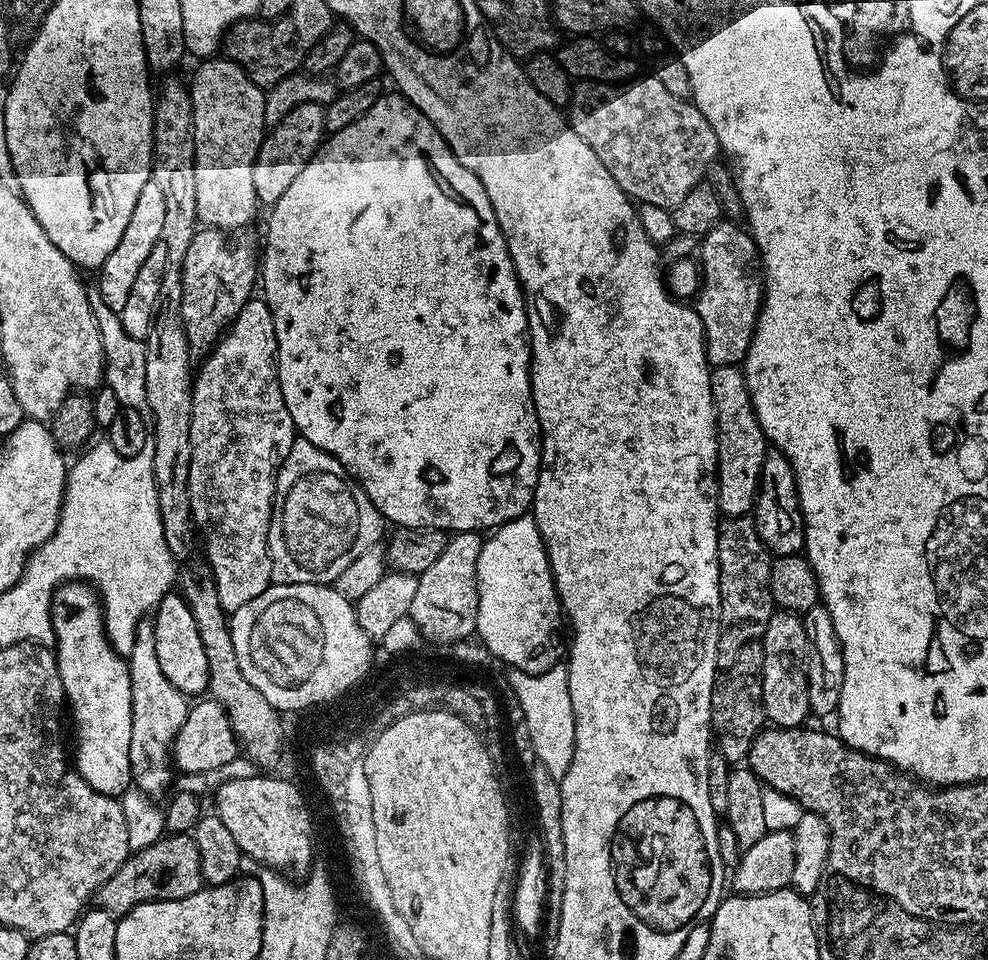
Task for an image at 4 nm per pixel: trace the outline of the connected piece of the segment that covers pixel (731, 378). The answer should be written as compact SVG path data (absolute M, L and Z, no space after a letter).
M737 365L711 369L710 394L716 415L716 507L724 518L747 516L756 502L764 454L770 445L758 422L746 378Z

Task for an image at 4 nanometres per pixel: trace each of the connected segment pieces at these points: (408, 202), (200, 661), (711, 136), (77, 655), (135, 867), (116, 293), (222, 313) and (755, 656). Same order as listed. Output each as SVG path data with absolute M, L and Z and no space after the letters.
M382 95L378 98L378 102L374 102L374 106L370 106L370 110L366 110L366 114L362 114L362 118L358 118L358 122L350 122L346 130L333 132L325 139L316 157L308 163L306 170L302 170L302 174L298 174L298 178L294 178L294 182L286 189L286 194L282 194L282 198L278 198L278 202L271 205L270 212L272 217L268 220L268 241L264 244L264 252L262 248L262 288L264 284L262 296L274 318L276 373L280 379L280 389L282 398L286 402L286 410L290 410L297 433L314 446L338 458L338 462L342 462L344 469L359 480L370 502L374 502L374 506L380 511L380 515L389 525L396 528L438 528L445 534L483 533L484 528L495 530L500 525L525 515L531 509L532 495L540 473L541 438L540 423L532 401L532 350L528 343L528 310L524 303L524 290L520 287L512 256L508 253L500 223L494 214L494 206L490 206L490 198L486 198L486 190L482 182L478 182L476 175L466 170L462 162L458 162L458 158L442 138L439 128L435 128L404 96Z
M173 590L166 593L162 602L156 605L152 629L154 650L158 654L162 674L166 674L170 686L174 686L186 698L203 697L208 692L210 665L206 663L206 649L202 646L202 637L198 634L194 614L190 614L190 606L179 591Z
M654 74L642 76L623 84L577 83L566 105L566 119L574 134L602 158L602 166L610 170L610 178L618 182L627 196L640 204L671 210L707 177L709 168L721 155L720 143L714 130L710 130L710 122L706 122L702 110L698 110L691 99L670 94Z
M87 582L62 585L52 595L52 629L56 635L54 651L64 687L64 698L70 709L70 720L72 716L72 724L76 727L74 767L91 788L107 796L120 798L134 784L130 766L132 686L127 659L112 647L108 631L104 628L104 606L100 603L100 593Z
M187 832L164 834L144 850L131 853L124 865L96 891L95 903L119 918L134 906L151 900L181 900L205 887L202 858L198 854L195 835Z
M151 182L142 186L142 194L138 194L138 202L134 205L134 211L130 213L130 222L126 222L126 231L122 233L122 239L118 241L118 246L114 246L110 258L106 258L106 262L98 269L98 295L102 302L106 302L106 306L110 306L110 310L120 313L122 306L126 306L138 269L141 268L142 262L146 262L150 250L154 250L154 246L160 243L165 215L166 201L159 186Z
M201 227L186 249L186 258L180 267L182 274L182 326L186 330L188 347L193 353L207 354L216 347L216 341L228 331L233 320L253 299L252 287L258 284L258 252L248 244L231 244L219 228Z
M753 642L742 646L728 668L717 675L712 688L712 731L715 743L720 743L719 755L729 762L747 761L748 751L754 738L765 727L766 717L762 702L762 666L764 645Z

